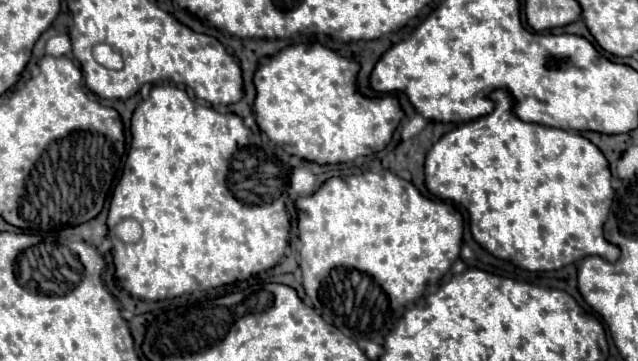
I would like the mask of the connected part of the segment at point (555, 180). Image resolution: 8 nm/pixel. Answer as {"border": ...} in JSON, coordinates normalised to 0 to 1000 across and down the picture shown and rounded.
{"border":[[[781,247],[768,274],[774,280],[768,319],[715,352],[668,424],[665,485],[671,529],[687,551],[721,562],[737,596],[743,662],[774,712],[793,717],[815,745],[865,751],[918,706],[966,723],[972,690],[950,673],[944,645],[962,529],[956,518],[953,446],[940,413],[906,368],[815,335],[803,313],[796,252]]]}

